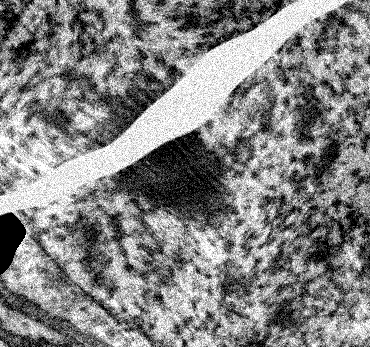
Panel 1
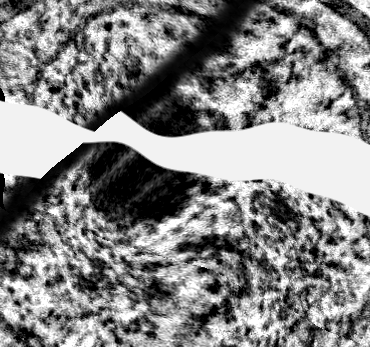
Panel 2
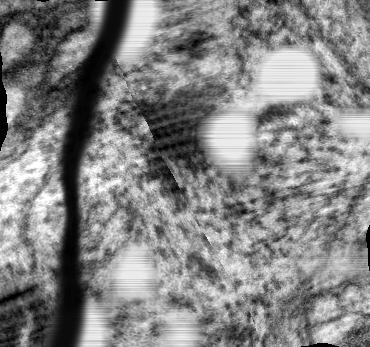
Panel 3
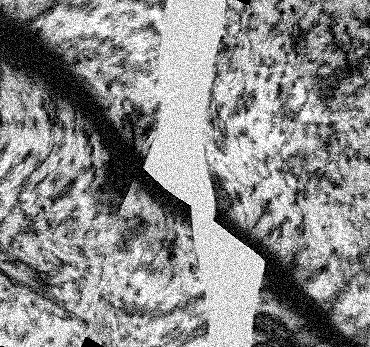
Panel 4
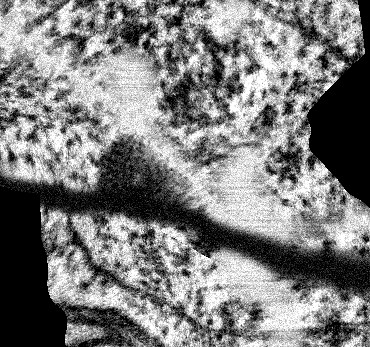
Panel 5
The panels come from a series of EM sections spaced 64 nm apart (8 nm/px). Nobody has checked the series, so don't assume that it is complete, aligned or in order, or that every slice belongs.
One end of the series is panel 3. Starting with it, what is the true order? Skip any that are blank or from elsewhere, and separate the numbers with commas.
3, 4, 5, 2, 1

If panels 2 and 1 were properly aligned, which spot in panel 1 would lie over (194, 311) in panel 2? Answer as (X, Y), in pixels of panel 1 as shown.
(342, 179)

